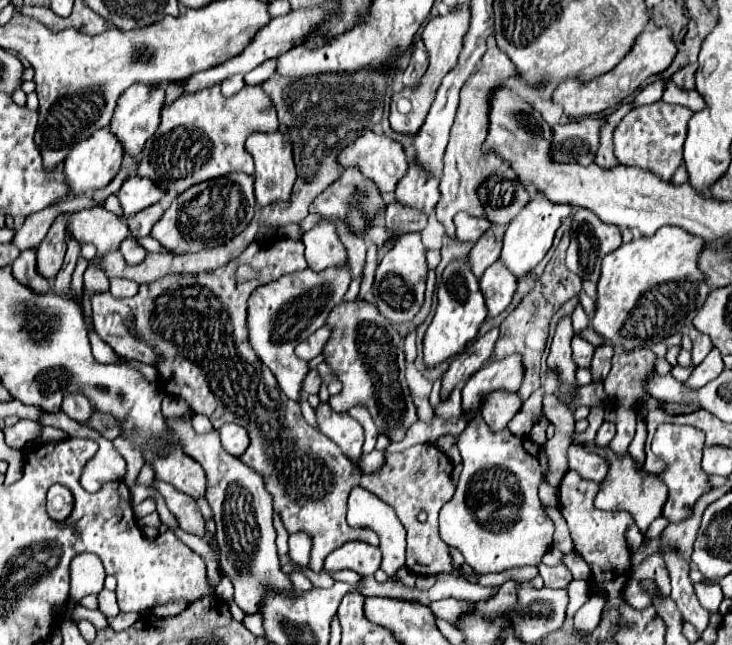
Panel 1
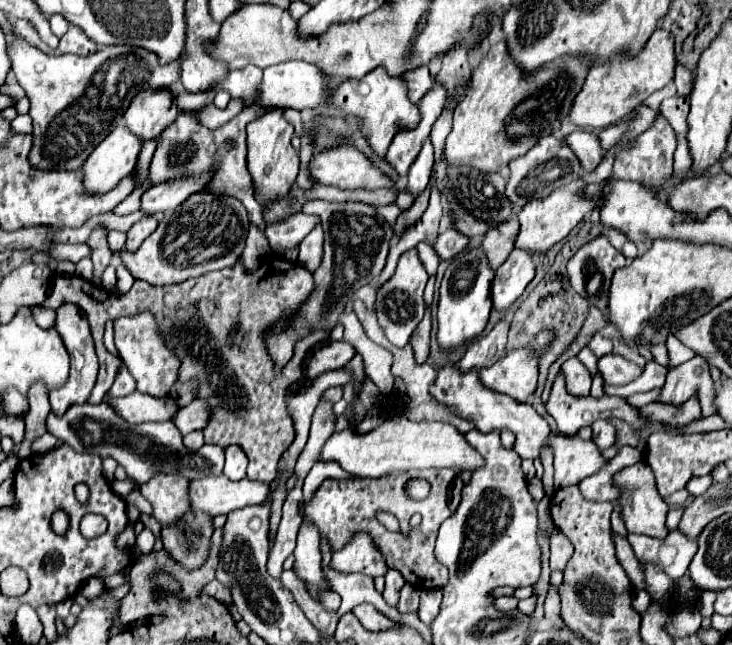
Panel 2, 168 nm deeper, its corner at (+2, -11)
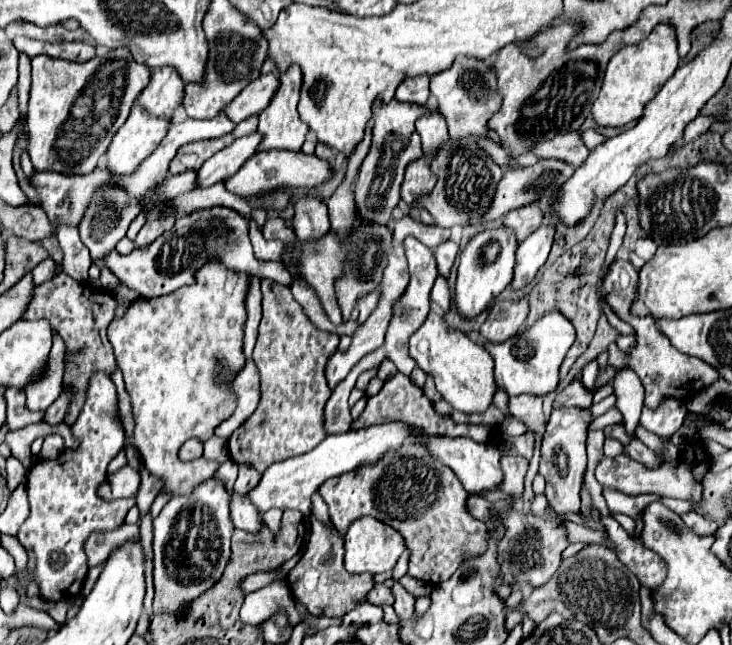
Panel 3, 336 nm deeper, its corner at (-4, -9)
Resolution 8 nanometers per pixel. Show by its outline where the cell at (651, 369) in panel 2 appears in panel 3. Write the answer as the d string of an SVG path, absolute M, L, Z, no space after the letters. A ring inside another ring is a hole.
M594 360L594 362L586 364L586 368L584 368L584 372L582 372L582 378L580 378L582 386L584 386L584 388L588 388L588 390L590 390L590 388L594 388L596 376L598 376L598 364L596 364L596 360Z

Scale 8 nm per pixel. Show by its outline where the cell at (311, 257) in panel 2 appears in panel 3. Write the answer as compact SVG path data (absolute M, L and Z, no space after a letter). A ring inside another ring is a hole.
M306 196L294 204L294 216L290 226L300 242L322 238L330 230L330 218L326 202L318 196Z

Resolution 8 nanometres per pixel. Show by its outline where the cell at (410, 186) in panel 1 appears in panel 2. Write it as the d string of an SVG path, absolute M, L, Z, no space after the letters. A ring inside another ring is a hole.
M430 138L424 142L418 158L414 160L412 168L408 170L408 190L414 198L418 198L420 192L426 190L428 180L430 180L430 170L434 164L434 150L430 144Z

